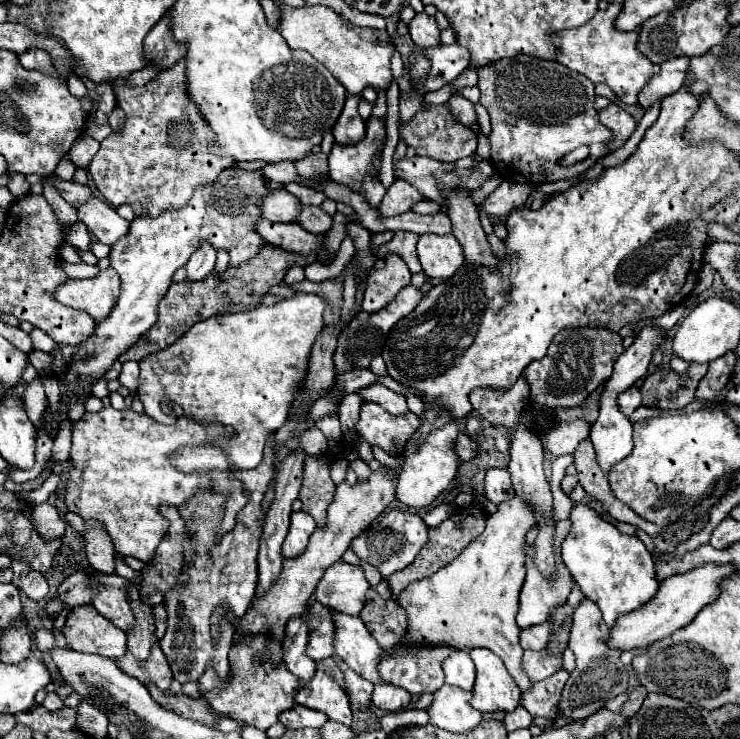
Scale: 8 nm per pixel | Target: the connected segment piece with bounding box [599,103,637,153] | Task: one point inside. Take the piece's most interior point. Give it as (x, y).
(614, 117)

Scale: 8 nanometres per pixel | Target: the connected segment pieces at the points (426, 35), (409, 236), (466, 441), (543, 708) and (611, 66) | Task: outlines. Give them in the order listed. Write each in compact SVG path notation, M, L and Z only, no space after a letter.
M417 13L409 23L409 35L417 47L435 47L439 45L439 27L435 17L427 13Z
M397 231L395 237L383 245L383 249L389 249L393 253L397 253L399 257L405 259L407 267L411 273L419 273L421 271L421 263L417 259L417 251L415 251L415 245L417 245L417 239L419 235L415 233L409 233L409 231Z
M459 433L455 439L455 455L459 457L459 461L471 461L475 457L475 451L477 451L477 443L469 435Z
M559 669L549 679L533 683L531 689L521 695L521 705L533 717L543 717L543 719L553 721L557 717L557 705L559 705L561 691L563 691L567 677L569 677L569 673L565 669Z
M611 3L605 11L597 11L597 15L585 25L567 29L567 31L557 31L555 35L551 35L551 43L557 51L557 57L555 57L557 63L585 75L595 85L605 83L619 97L621 103L635 105L639 91L643 89L643 85L649 83L653 75L659 73L659 67L653 65L649 59L645 59L643 55L639 55L639 49L637 49L639 29L629 33L615 29L615 19L619 11L621 11L621 5Z

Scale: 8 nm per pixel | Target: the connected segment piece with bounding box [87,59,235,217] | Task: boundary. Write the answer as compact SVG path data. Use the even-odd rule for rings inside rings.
M181 59L173 69L161 71L155 79L151 79L145 87L129 87L125 79L117 79L113 83L119 95L119 107L125 111L127 121L121 133L112 133L100 143L97 155L93 157L87 171L93 177L95 187L101 195L113 205L131 205L135 215L159 217L163 211L181 209L189 203L193 189L201 185L209 185L217 179L217 175L231 167L235 161L227 157L217 157L207 151L207 141L211 137L211 129L199 115L197 107L189 101L185 93L185 59Z

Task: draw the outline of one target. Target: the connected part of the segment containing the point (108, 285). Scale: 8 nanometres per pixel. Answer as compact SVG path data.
M103 269L91 279L69 279L55 289L55 299L73 309L89 313L93 319L109 315L115 299L119 297L121 279L117 271Z

